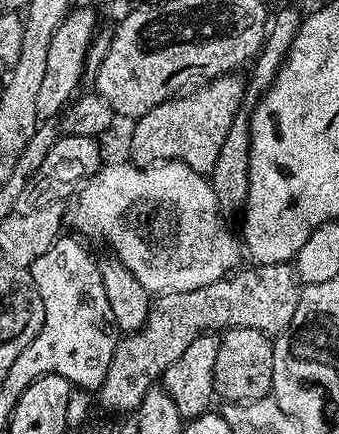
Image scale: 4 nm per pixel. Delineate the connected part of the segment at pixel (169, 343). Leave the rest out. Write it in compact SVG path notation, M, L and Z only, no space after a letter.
M278 262L277 264L251 264L248 270L240 269L230 276L217 280L213 284L205 284L205 288L193 288L193 292L173 292L160 294L151 303L151 311L140 330L132 330L120 337L115 345L113 360L109 364L109 372L99 385L97 398L103 401L107 410L138 411L141 400L151 391L151 387L162 379L163 373L184 354L185 348L193 344L193 340L202 334L222 332L233 328L253 328L268 336L277 336L293 320L293 312L297 312L301 283L295 277L294 265Z

